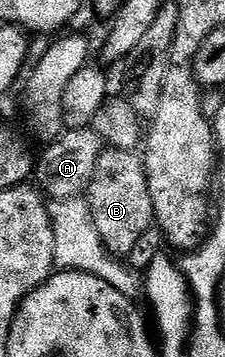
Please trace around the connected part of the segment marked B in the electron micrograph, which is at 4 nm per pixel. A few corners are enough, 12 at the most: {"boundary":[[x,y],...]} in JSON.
{"boundary":[[104,147],[85,199],[126,258],[155,224],[138,151]]}

